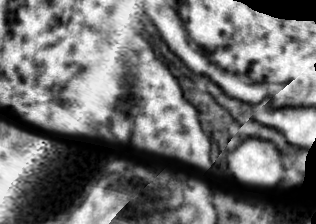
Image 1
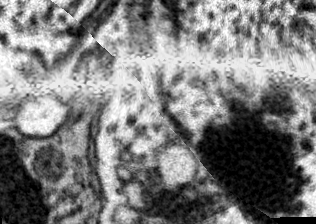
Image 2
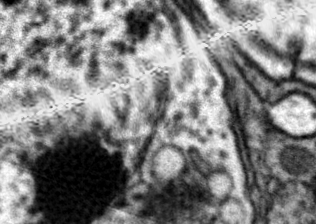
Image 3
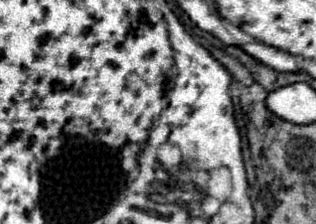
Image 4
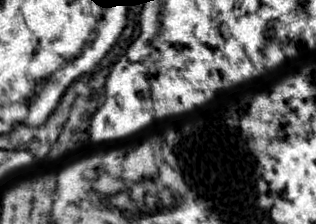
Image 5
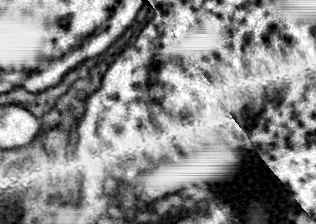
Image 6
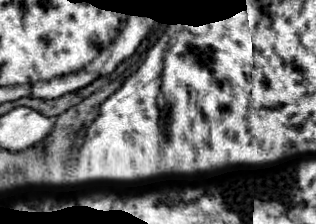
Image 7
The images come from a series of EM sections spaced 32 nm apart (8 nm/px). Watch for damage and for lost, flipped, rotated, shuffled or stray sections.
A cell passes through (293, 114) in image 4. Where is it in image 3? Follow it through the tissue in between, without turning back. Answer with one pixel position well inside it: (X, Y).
(296, 117)

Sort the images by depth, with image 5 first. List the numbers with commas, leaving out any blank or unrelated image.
5, 6, 1, 2, 3, 7, 4

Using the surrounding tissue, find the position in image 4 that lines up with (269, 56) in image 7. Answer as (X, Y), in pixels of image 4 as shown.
(71, 34)

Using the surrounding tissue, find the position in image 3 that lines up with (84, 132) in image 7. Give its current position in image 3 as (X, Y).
(232, 117)

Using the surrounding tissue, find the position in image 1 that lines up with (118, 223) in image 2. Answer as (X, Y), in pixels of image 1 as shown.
(194, 221)

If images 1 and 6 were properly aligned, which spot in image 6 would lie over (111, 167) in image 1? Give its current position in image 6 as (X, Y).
(204, 194)

